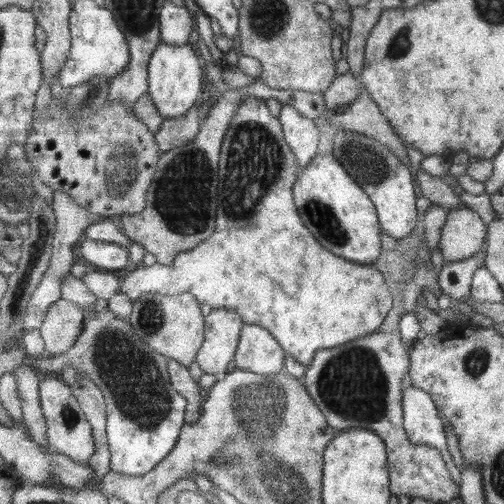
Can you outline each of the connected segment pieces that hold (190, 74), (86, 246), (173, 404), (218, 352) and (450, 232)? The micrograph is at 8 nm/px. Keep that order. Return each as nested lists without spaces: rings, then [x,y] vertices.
[[[162,42],[156,49],[150,64],[150,82],[152,97],[166,120],[180,117],[190,112],[196,104],[196,98],[205,89],[205,80],[202,78],[202,66],[198,62],[192,44],[172,45]]]
[[[84,238],[80,250],[86,261],[110,272],[131,266],[131,249],[114,242]]]
[[[110,309],[91,313],[78,337],[76,345],[67,353],[32,360],[43,374],[75,369],[87,375],[102,390],[108,406],[109,442],[112,449],[112,468],[128,476],[144,476],[167,460],[178,446],[183,429],[187,426],[189,401],[175,388],[169,370],[168,355],[152,348],[134,329],[132,321],[122,319]]]
[[[214,308],[206,316],[207,334],[196,358],[203,373],[220,377],[220,372],[224,372],[234,358],[242,328],[238,315],[233,310]]]
[[[466,206],[448,211],[439,242],[446,263],[469,259],[486,241],[487,224],[476,212]]]

